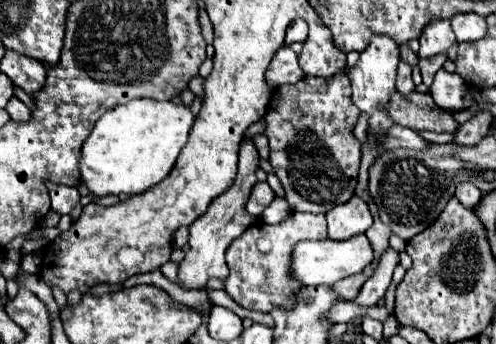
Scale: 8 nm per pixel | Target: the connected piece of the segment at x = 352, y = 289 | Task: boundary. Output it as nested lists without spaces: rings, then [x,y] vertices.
[[[369,264],[367,268],[363,268],[361,272],[347,276],[343,280],[339,280],[339,284],[335,284],[335,292],[339,292],[339,296],[343,296],[343,300],[353,300],[357,296],[357,292],[361,290],[361,284],[373,276],[375,264]]]

